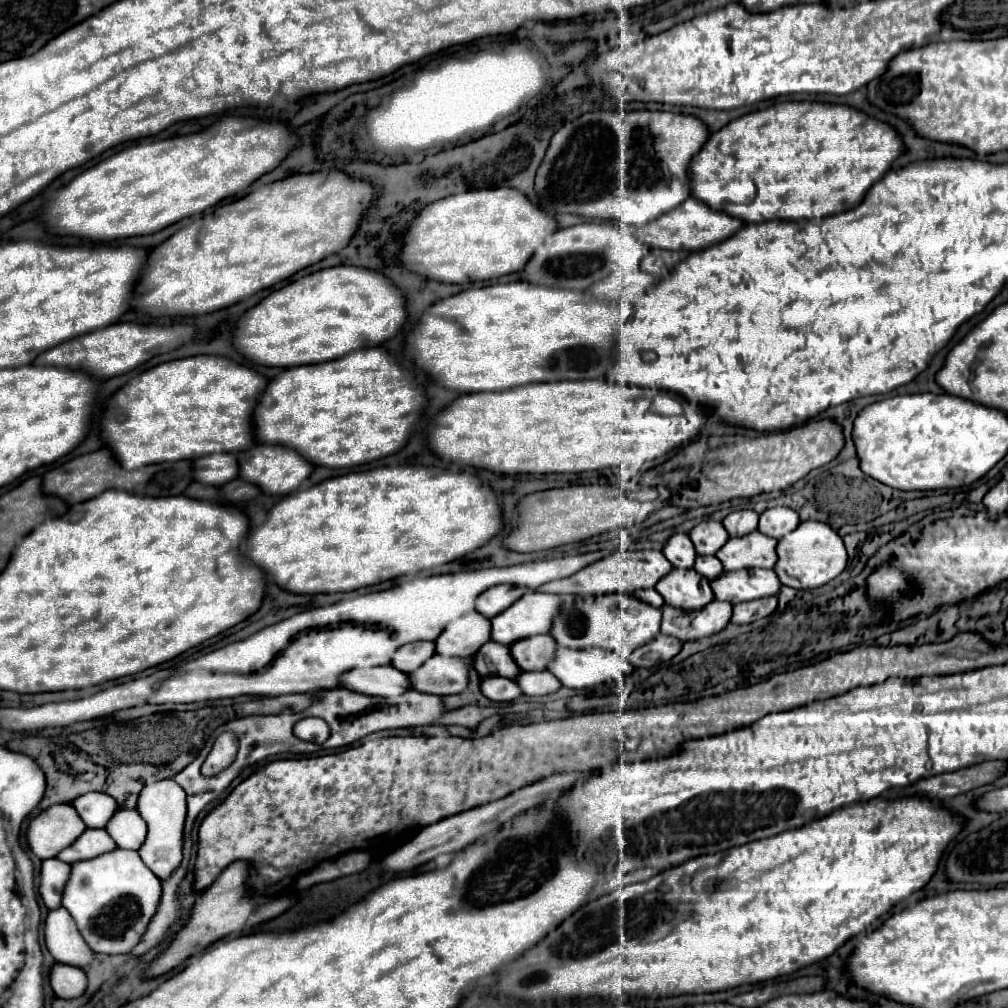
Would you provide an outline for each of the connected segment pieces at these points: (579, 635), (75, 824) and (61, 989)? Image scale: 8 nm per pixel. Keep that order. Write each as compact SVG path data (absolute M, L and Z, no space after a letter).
M627 593L577 597L567 617L565 611L559 611L555 615L551 637L559 647L569 647L569 649L601 647L601 649L617 651L621 657L629 657L633 649L641 647L641 643L649 643L655 635L659 635L659 619L661 619L659 609Z
M51 805L31 819L27 843L39 859L51 859L69 847L85 829L85 823L71 805Z
M55 963L49 973L49 985L61 999L75 999L83 995L87 987L87 977L83 969L69 967L65 963Z

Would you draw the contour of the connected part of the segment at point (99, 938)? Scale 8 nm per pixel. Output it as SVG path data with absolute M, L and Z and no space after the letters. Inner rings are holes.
M115 849L107 855L71 863L71 875L63 887L61 905L71 913L85 943L95 953L119 955L129 953L141 939L157 911L161 897L161 881L141 861L137 851Z

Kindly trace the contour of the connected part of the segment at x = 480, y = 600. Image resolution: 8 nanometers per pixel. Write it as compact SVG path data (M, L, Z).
M495 585L495 587L489 587L487 591L483 591L477 597L475 611L485 615L487 619L491 619L491 617L499 615L499 611L505 611L521 595L523 595L523 587L515 587L515 585Z

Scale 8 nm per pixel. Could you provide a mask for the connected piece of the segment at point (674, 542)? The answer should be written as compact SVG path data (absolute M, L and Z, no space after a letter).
M675 533L673 537L669 537L663 547L663 555L667 557L667 561L671 561L673 567L691 569L695 563L695 549L687 533Z

